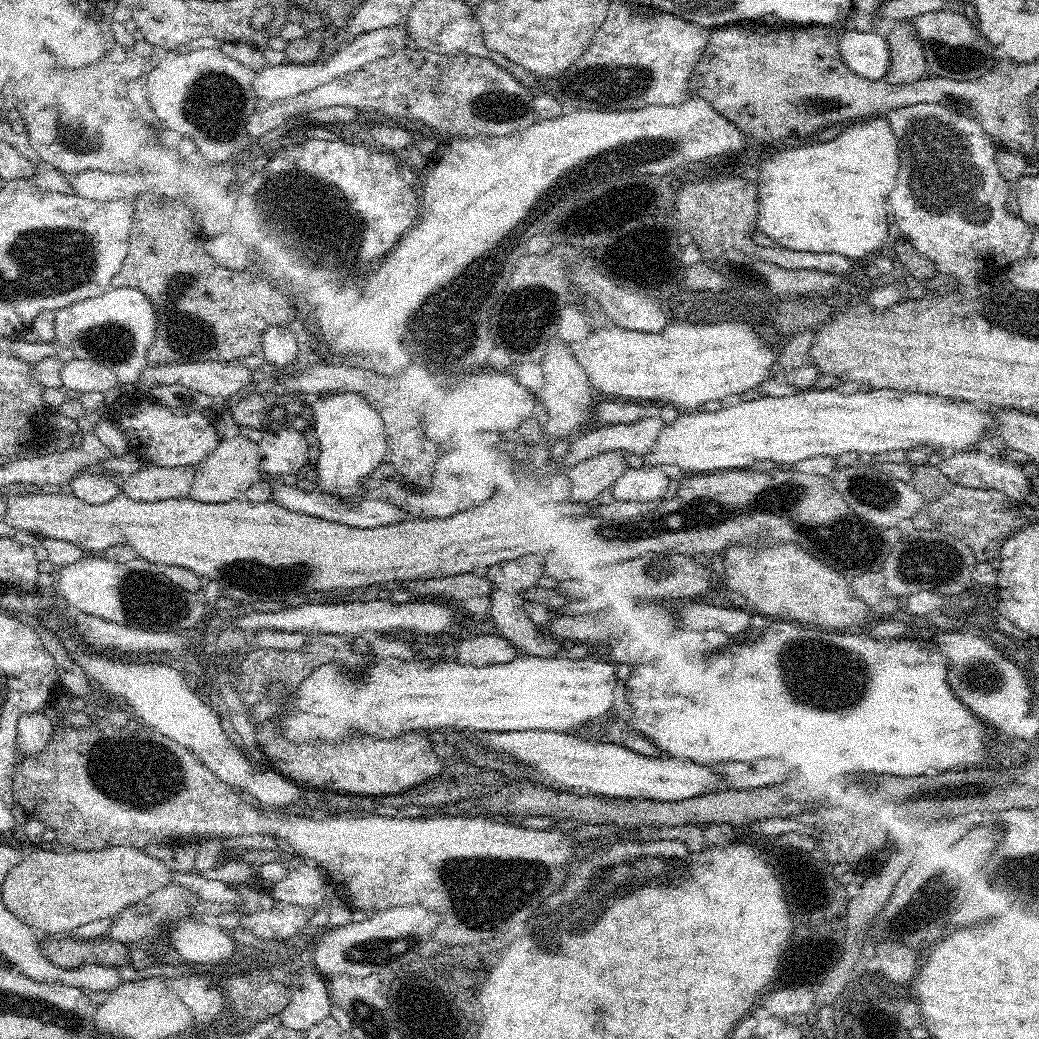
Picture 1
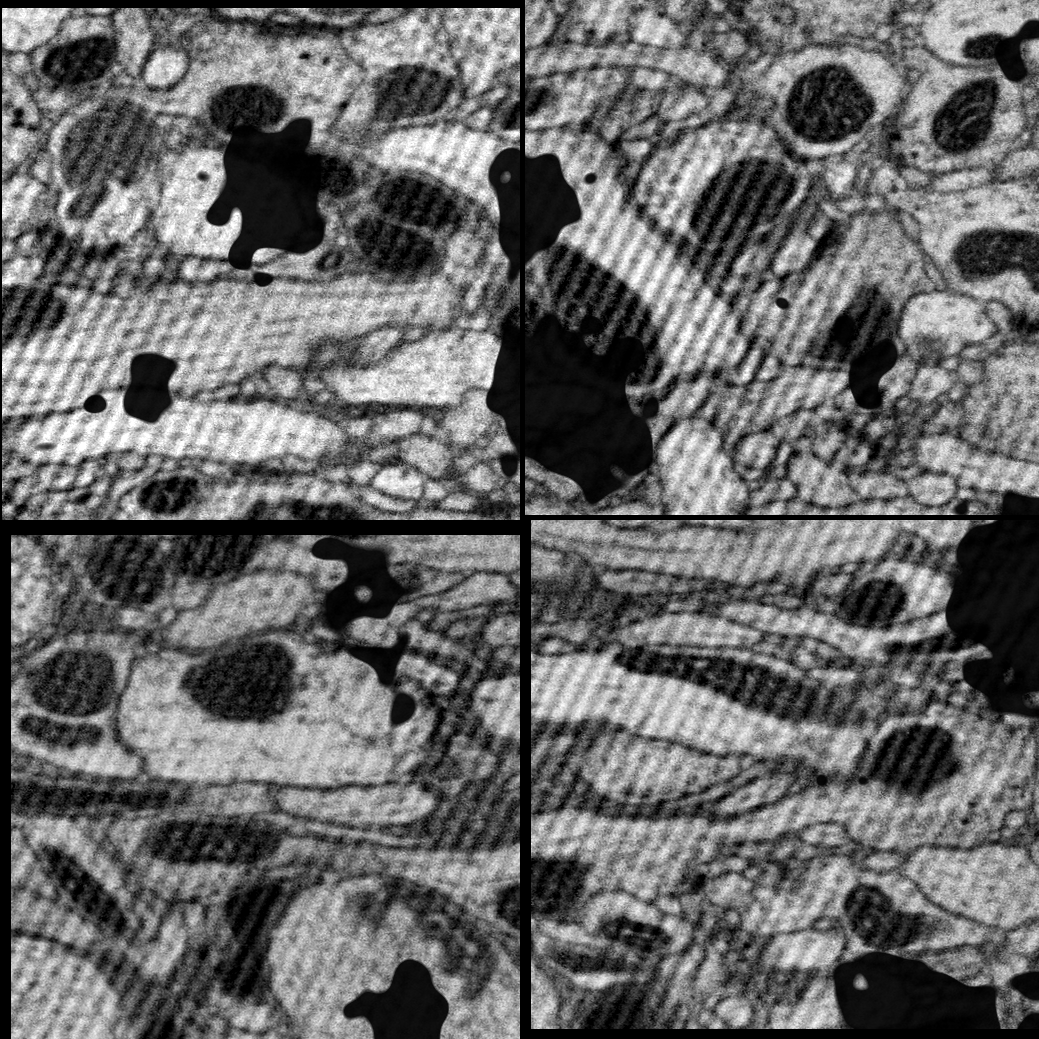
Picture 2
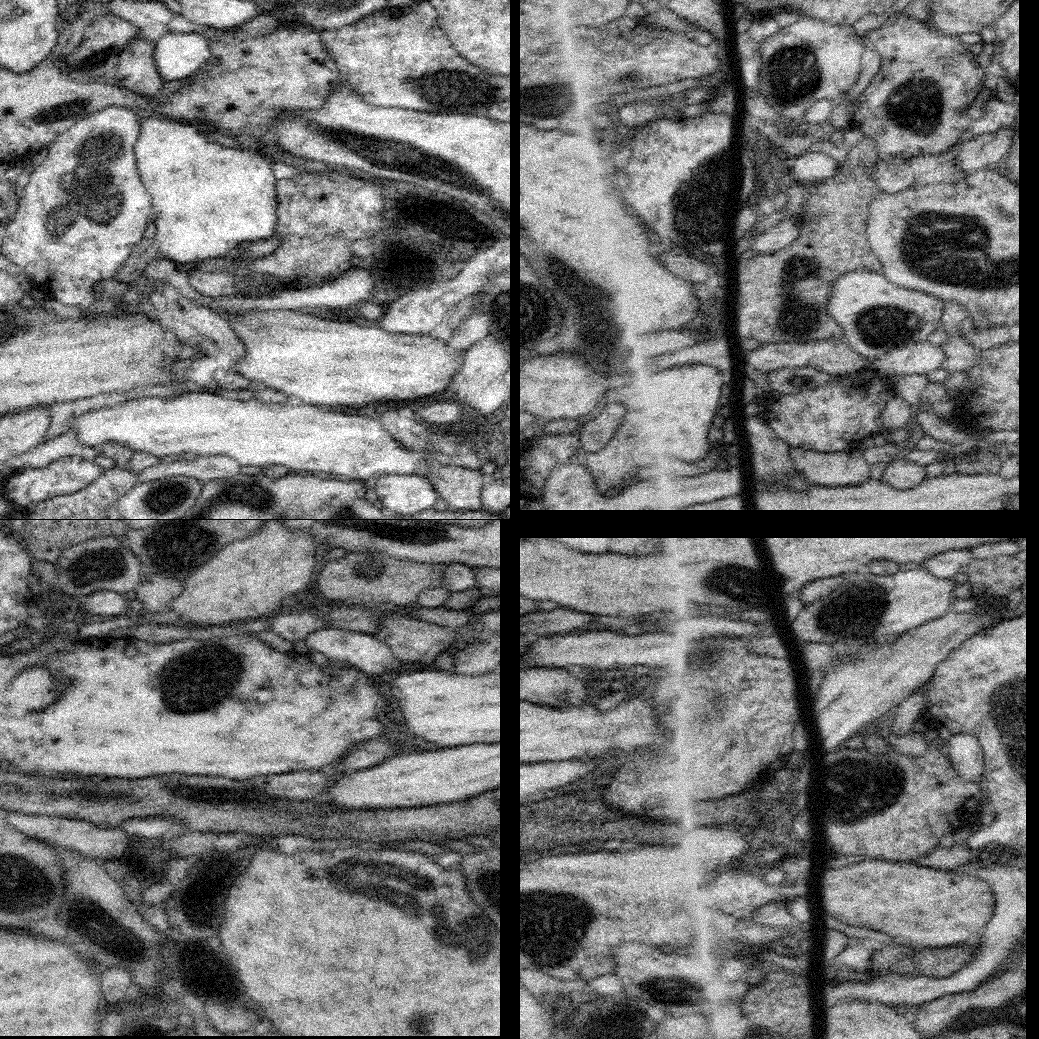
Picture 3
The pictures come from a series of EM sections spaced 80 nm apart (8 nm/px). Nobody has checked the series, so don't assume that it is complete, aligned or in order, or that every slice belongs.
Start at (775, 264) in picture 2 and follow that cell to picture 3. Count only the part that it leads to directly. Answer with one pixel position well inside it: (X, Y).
(785, 233)

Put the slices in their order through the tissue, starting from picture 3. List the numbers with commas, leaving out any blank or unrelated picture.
3, 1, 2

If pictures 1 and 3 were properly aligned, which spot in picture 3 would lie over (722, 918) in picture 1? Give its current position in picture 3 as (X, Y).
(295, 930)

